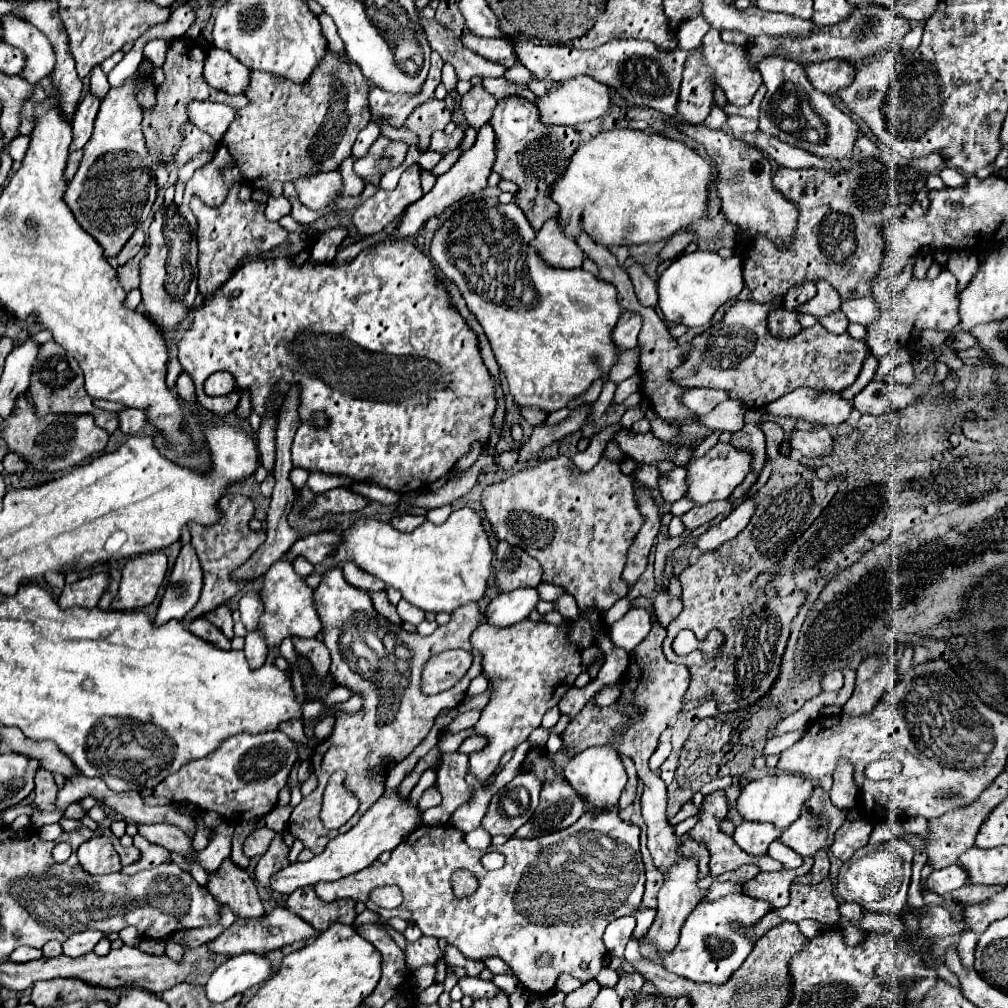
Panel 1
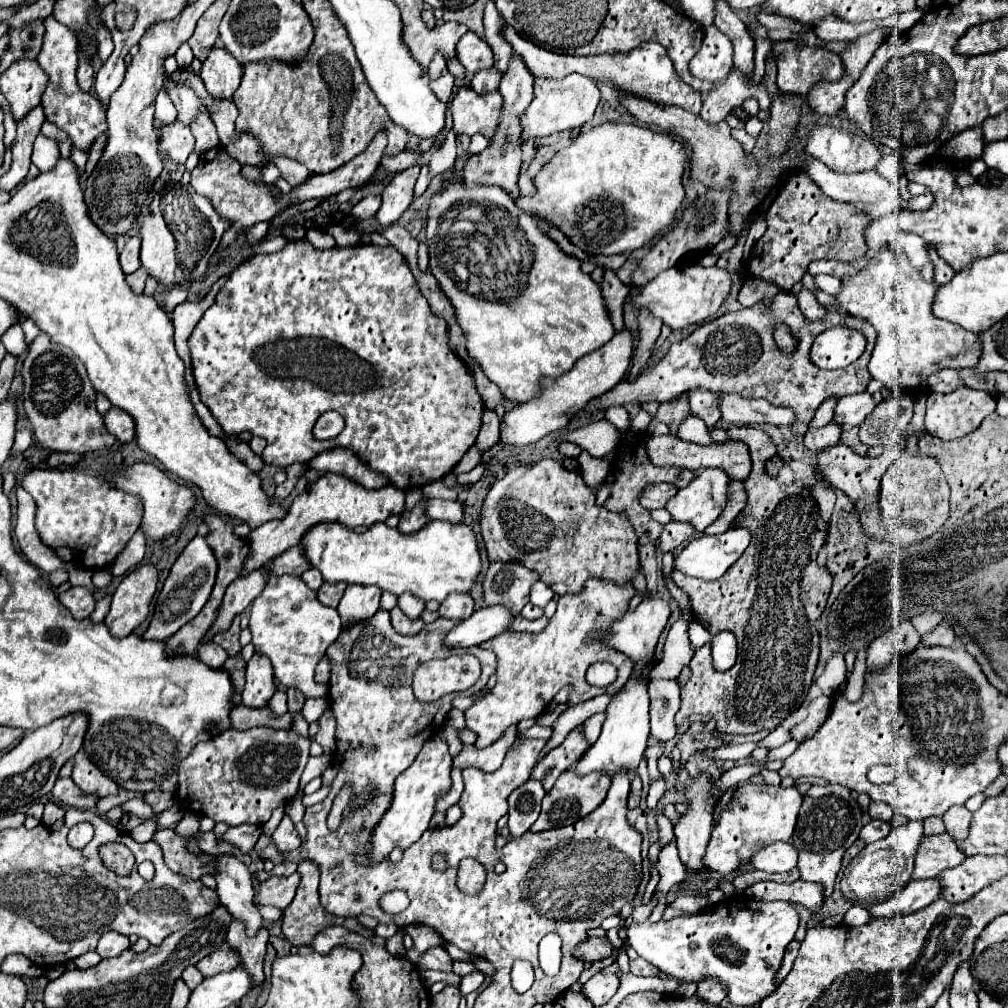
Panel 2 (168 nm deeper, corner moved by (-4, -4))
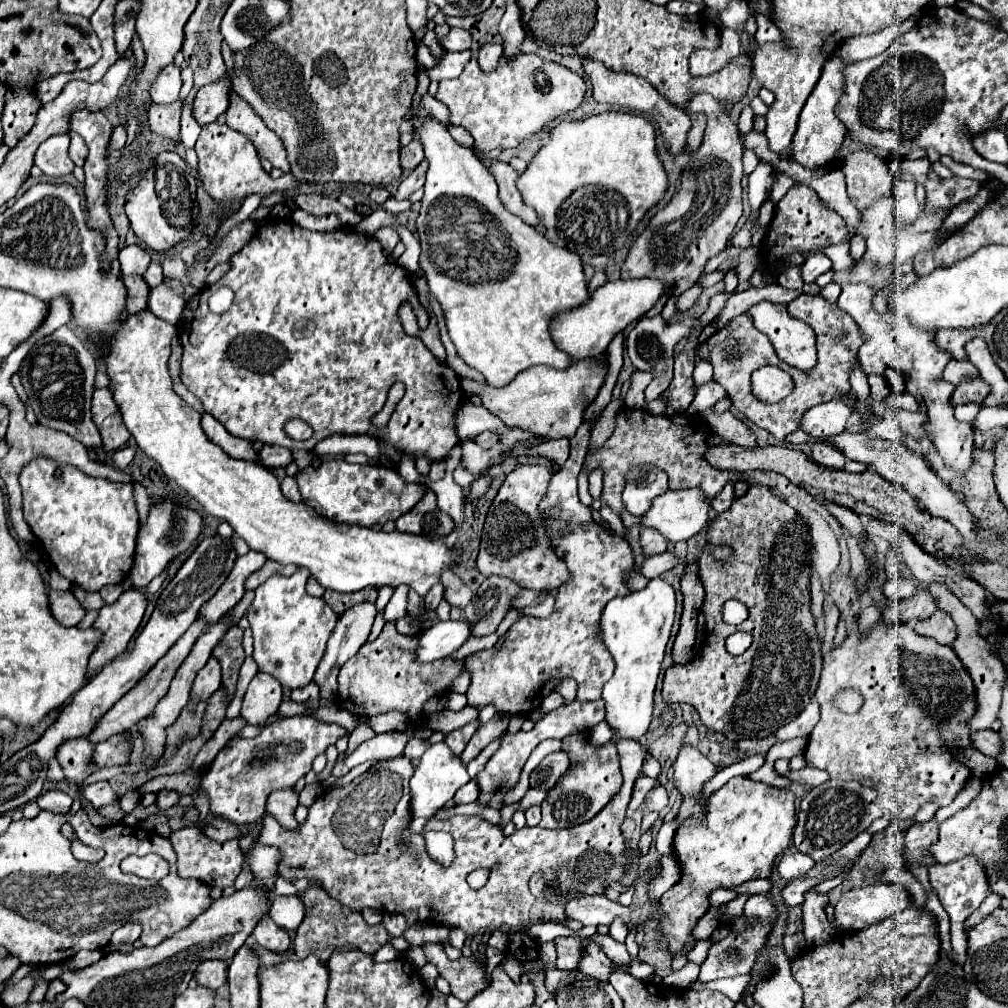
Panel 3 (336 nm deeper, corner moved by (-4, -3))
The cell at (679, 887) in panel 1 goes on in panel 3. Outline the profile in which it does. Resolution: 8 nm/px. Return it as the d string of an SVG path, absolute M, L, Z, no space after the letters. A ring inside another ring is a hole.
M682 745L674 761L674 783L684 793L684 803L678 813L678 821L696 817L704 809L704 783L716 775L716 767L692 745Z

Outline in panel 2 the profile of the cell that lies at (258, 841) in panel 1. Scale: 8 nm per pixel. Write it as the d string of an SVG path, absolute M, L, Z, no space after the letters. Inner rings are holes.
M238 826L238 828L228 828L228 832L224 834L224 842L230 842L234 846L238 846L244 854L250 854L254 844L258 842L262 828L260 826Z

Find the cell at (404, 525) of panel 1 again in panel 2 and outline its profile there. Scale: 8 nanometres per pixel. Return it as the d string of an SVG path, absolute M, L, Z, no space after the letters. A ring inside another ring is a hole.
M416 506L414 510L402 514L400 524L398 524L398 532L400 532L400 534L412 534L412 532L420 530L426 522L428 522L428 518L424 516L422 506Z

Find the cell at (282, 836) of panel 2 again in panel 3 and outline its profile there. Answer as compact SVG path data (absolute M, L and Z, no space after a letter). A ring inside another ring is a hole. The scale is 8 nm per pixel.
M294 787L278 789L278 791L270 793L268 801L266 801L266 811L272 813L280 821L280 825L284 825L286 829L298 827L298 821L294 817L296 807L298 807L298 793Z

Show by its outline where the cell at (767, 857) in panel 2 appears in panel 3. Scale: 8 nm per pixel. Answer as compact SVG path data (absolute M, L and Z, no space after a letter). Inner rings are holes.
M786 853L778 861L776 867L780 871L780 877L784 877L788 881L788 879L796 879L796 877L808 873L814 865L816 865L816 861L812 857L806 857L804 853Z

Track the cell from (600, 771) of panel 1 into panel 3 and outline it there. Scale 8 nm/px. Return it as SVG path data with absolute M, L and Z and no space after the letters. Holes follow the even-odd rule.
M652 579L642 591L628 593L624 597L614 597L600 619L600 629L606 647L616 661L616 673L604 685L602 699L606 701L606 721L618 731L612 739L642 739L652 721L652 697L664 659L664 649L670 639L670 629L674 623L676 597L674 589L664 579Z

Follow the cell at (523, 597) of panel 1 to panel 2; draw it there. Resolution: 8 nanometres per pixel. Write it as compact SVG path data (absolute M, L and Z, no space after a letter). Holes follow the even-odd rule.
M502 604L480 608L470 618L456 624L444 642L450 648L478 646L478 644L506 632L514 618L516 618L514 612Z

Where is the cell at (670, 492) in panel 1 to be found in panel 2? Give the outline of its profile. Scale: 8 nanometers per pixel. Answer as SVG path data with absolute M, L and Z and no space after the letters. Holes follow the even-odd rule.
M662 482L662 484L656 484L656 486L648 486L644 488L644 492L640 494L640 504L648 510L654 510L654 508L664 508L668 504L668 500L672 496L676 496L678 488L668 484L668 482Z

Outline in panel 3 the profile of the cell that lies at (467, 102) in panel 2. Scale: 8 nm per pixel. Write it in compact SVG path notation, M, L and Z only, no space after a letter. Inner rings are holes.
M518 53L516 57L500 57L500 63L494 71L482 71L478 65L478 59L472 57L460 77L456 79L444 79L440 81L440 87L436 91L436 99L444 103L450 109L450 123L464 127L472 137L480 151L492 151L492 149L508 149L520 145L526 137L538 133L548 121L556 119L558 115L576 109L586 95L586 83L578 73L572 73L570 69L546 61L538 57L536 53Z

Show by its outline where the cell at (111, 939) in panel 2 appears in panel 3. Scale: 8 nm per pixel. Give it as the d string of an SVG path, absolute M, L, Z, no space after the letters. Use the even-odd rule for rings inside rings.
M128 921L120 929L114 931L112 941L110 941L110 947L120 945L120 943L134 943L140 937L140 933L142 933L142 925L140 923L134 923L134 921Z

